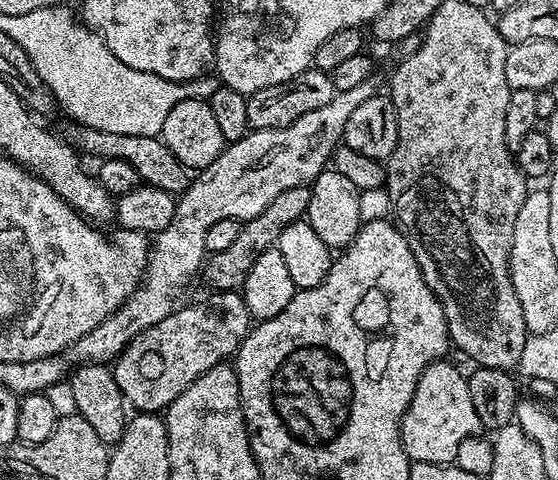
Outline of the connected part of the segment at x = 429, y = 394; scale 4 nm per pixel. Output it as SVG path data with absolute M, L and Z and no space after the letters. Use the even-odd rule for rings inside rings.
M436 360L420 374L416 394L412 394L412 402L402 419L402 445L411 462L455 463L462 443L482 428L476 406L472 406L467 373L448 361Z

